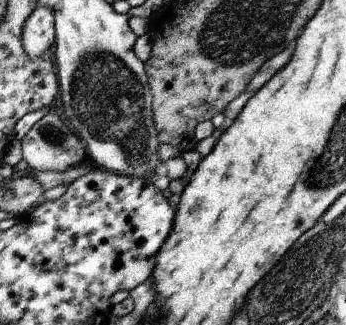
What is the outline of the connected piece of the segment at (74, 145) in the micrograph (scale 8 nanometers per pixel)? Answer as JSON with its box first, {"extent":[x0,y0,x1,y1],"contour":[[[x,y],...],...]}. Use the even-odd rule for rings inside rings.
{"extent":[21,112,86,173],"contour":[[[52,112],[47,113],[23,137],[21,140],[23,160],[28,163],[28,169],[63,173],[70,168],[80,166],[80,162],[86,156],[86,150],[82,142],[76,138],[76,134],[72,134],[72,130],[62,122],[62,119]]]}

